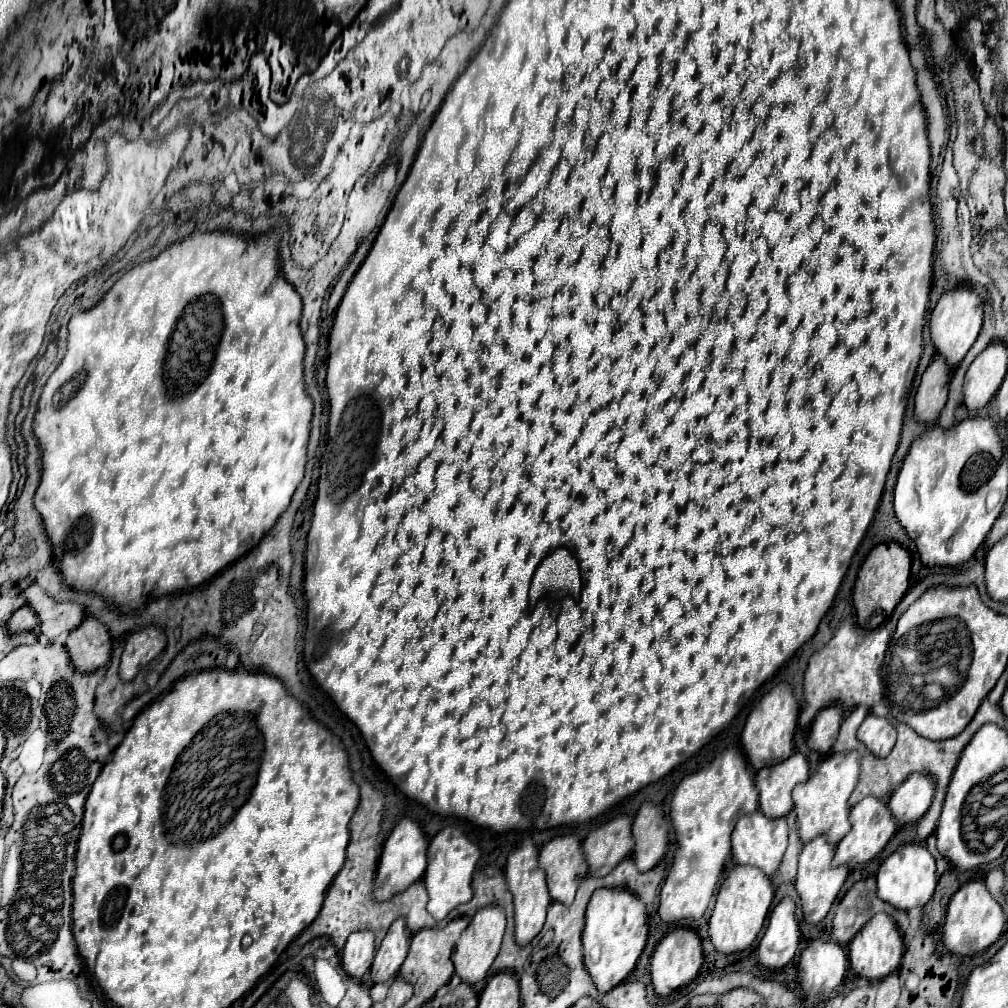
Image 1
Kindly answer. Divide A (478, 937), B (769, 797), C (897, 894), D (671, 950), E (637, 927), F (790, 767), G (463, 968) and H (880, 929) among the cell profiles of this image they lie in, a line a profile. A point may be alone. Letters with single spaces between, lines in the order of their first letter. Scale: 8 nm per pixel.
A G
B F
C
D
E
H

